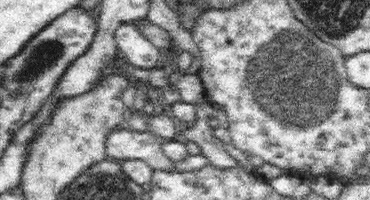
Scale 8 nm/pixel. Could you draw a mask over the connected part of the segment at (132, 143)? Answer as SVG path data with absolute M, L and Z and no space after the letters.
M125 125L108 135L106 153L116 161L140 159L153 171L174 172L174 161L164 155L161 142L160 136L148 130L137 132Z

